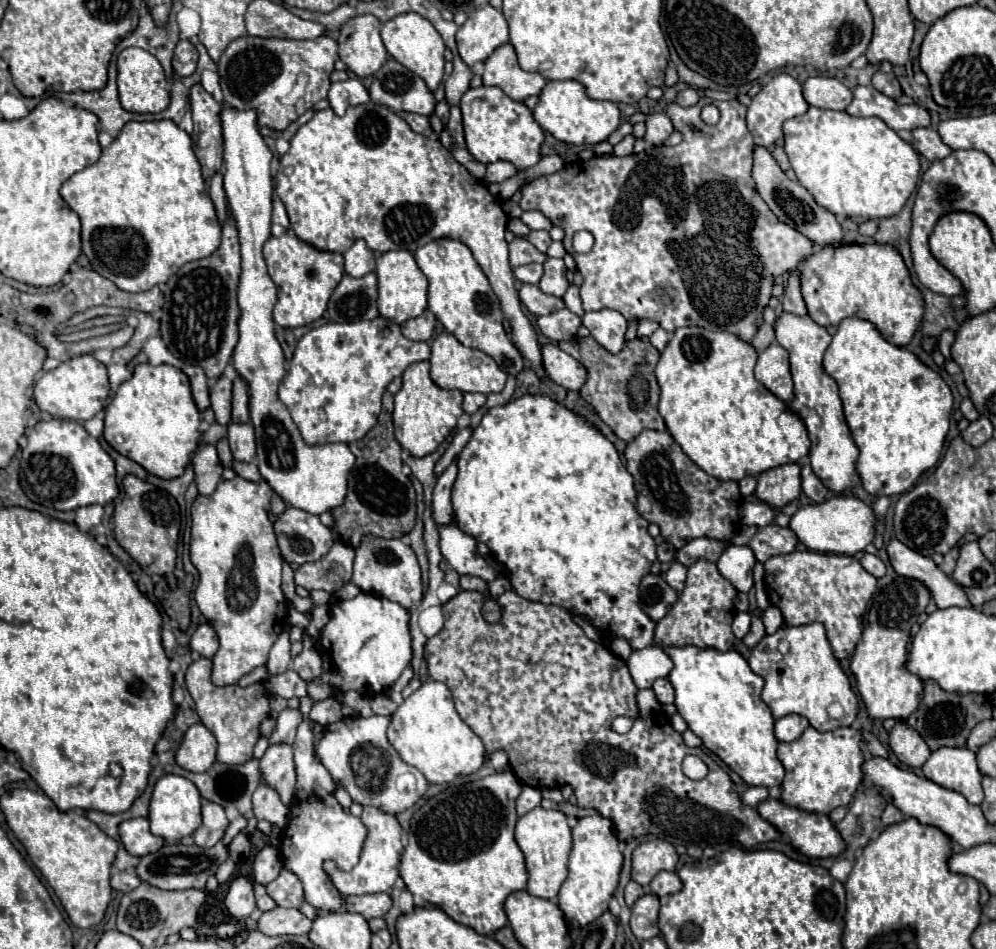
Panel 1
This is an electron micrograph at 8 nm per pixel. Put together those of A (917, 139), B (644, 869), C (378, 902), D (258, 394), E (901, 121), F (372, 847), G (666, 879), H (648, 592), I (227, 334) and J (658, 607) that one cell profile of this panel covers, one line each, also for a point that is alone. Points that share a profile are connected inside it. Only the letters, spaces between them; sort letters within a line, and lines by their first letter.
A
B
C
D
E
F
G
H J
I

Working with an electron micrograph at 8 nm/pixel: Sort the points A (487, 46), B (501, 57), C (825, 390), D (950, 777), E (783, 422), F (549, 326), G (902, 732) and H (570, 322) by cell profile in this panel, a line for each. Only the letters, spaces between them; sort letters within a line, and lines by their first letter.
A
B
C
D
E
F H
G

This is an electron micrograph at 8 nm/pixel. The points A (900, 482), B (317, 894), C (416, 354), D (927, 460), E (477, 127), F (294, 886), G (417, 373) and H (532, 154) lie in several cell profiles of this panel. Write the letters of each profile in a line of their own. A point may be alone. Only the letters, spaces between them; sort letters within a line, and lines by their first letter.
A D
B
C
E H
F
G

